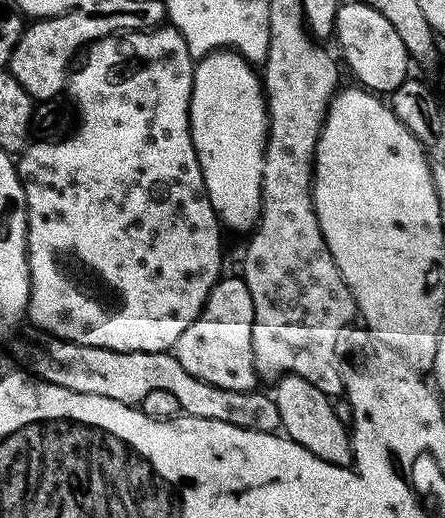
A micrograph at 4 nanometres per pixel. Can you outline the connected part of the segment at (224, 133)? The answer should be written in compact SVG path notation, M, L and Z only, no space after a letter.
M224 49L196 60L189 128L213 212L228 230L248 232L261 218L261 166L269 115L262 80L244 56Z

